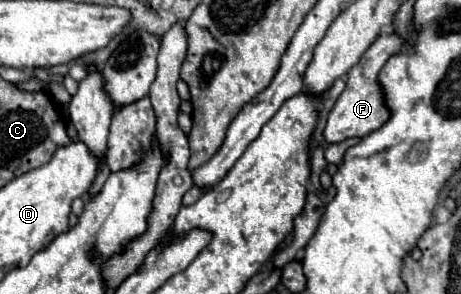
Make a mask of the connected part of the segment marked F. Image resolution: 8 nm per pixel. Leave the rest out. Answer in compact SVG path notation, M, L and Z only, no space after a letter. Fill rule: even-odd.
M395 33L391 35L381 35L375 39L375 43L363 53L359 63L349 69L347 73L347 85L339 99L335 101L333 109L329 111L327 125L323 129L323 139L325 143L341 143L347 137L365 137L365 133L371 133L373 129L379 129L387 119L389 111L385 109L385 101L381 97L381 85L377 85L377 73L381 71L381 65L393 55L399 53L403 47L403 39L397 37Z

